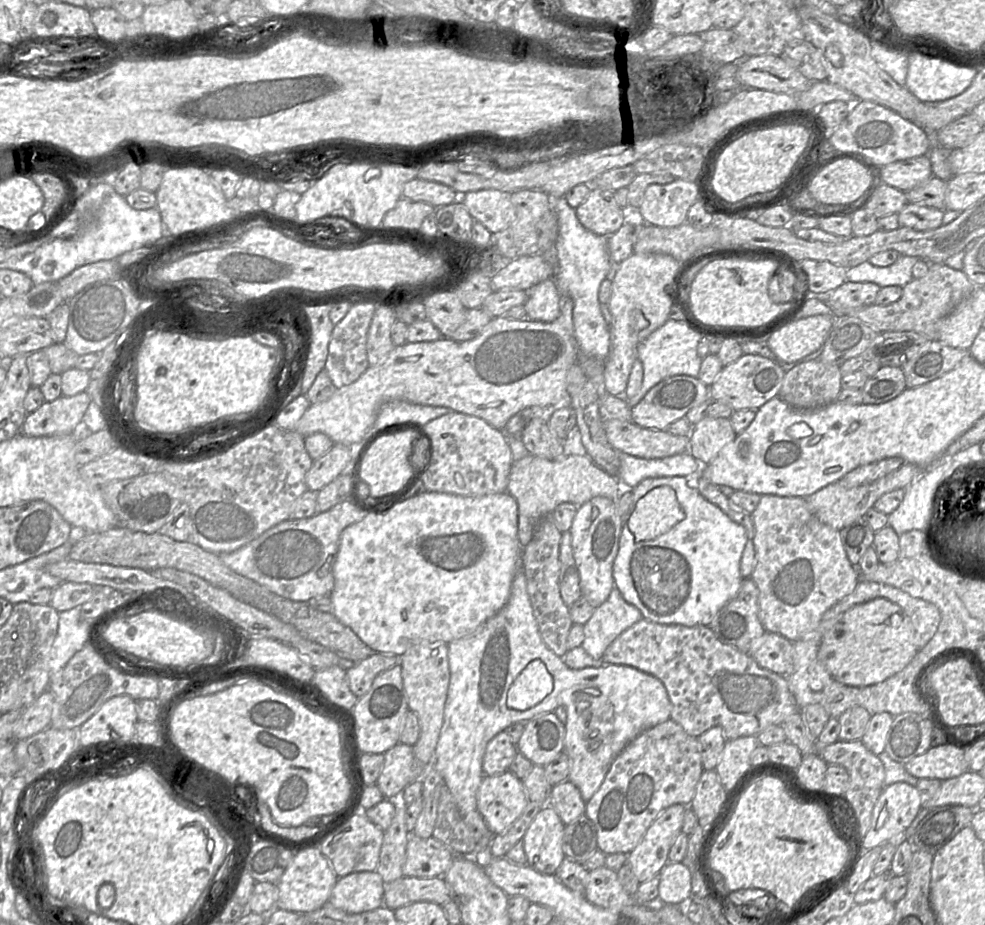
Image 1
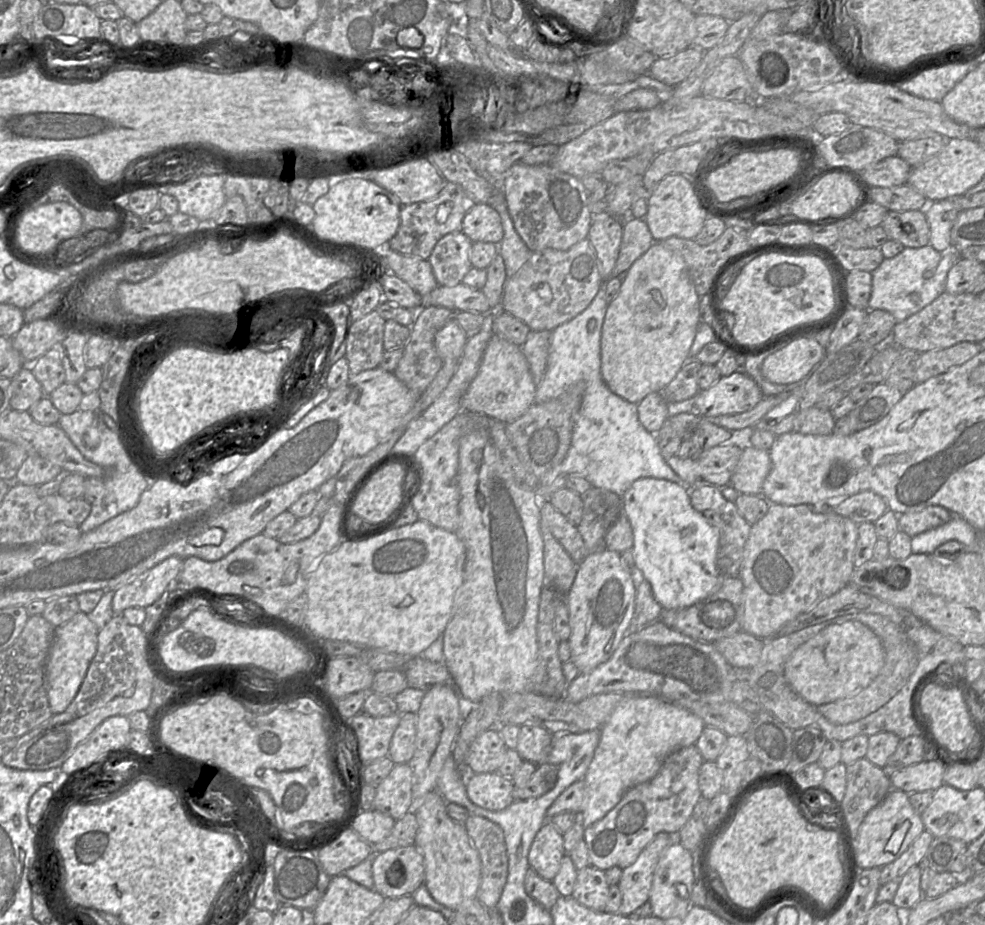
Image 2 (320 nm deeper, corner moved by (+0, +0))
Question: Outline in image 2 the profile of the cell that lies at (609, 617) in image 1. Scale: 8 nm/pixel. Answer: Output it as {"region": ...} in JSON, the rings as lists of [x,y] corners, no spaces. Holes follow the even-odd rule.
{"region":[[[642,578],[636,589],[634,615],[627,633],[634,633],[660,619],[663,610],[655,600],[650,584]]]}

